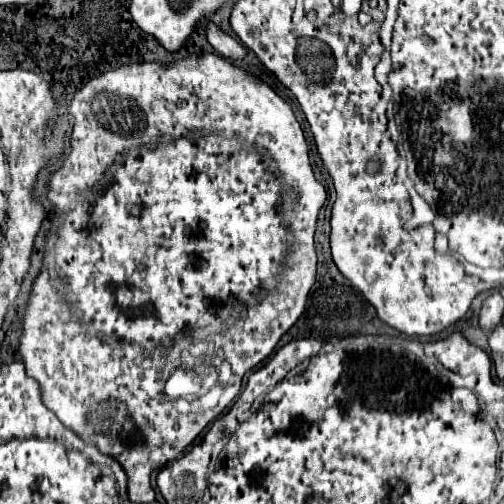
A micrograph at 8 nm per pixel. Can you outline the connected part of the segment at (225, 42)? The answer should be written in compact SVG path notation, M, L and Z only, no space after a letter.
M210 23L208 29L206 29L206 37L208 37L208 43L216 49L218 55L222 55L222 57L226 57L226 59L232 59L232 61L246 57L246 47L244 47L238 39L226 35L224 31L220 31L220 29L218 29L216 25L212 25L212 23Z

